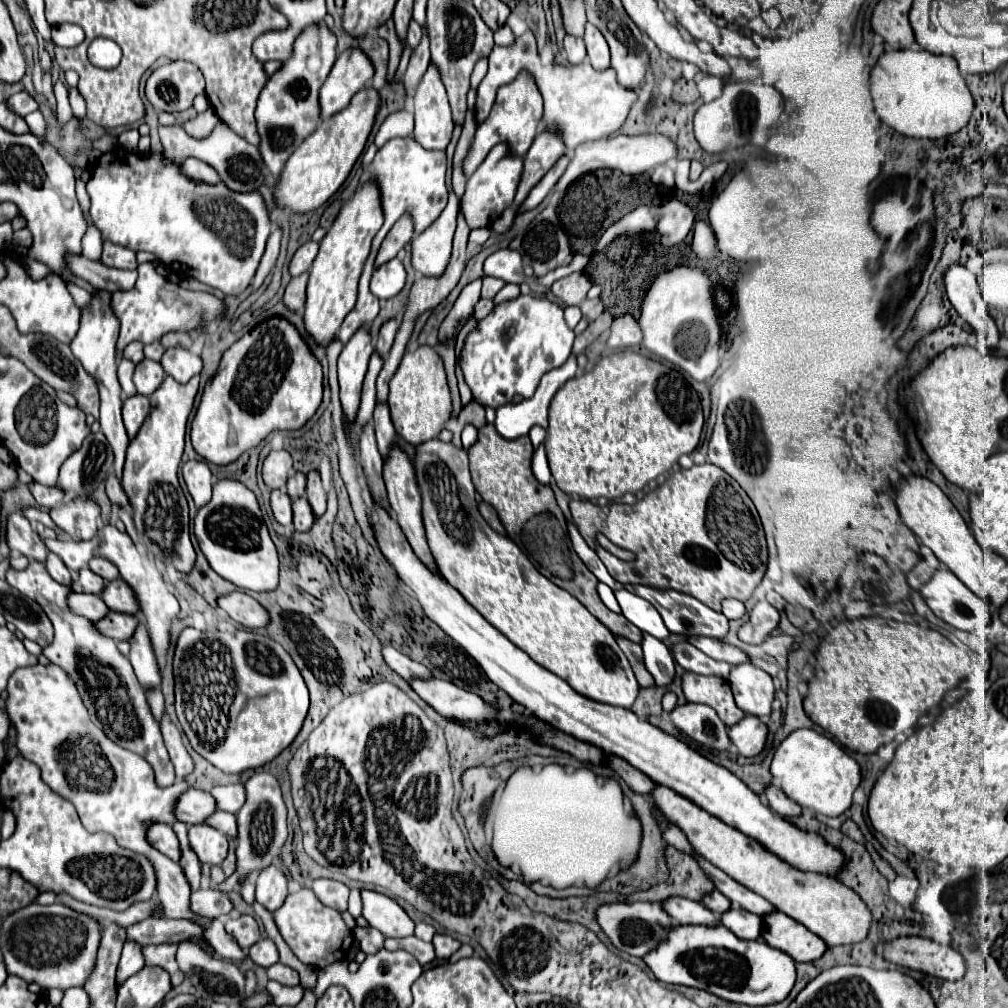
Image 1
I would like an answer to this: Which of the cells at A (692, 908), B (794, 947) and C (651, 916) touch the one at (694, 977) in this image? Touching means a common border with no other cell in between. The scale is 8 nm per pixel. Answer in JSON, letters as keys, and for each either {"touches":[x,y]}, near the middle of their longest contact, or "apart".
{"A":{"touches":[701,925]},"B":{"touches":[779,949]},"C":{"touches":[661,942]}}

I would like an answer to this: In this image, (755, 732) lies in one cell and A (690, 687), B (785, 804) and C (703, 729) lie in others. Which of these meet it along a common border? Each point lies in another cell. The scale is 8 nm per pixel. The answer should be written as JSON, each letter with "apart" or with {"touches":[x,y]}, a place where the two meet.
{"A":{"touches":[736,722]},"B":"apart","C":{"touches":[728,736]}}

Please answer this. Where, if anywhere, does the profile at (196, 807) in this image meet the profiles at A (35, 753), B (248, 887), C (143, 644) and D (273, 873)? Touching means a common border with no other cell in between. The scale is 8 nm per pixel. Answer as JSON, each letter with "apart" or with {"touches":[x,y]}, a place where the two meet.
{"A":{"touches":[179,801]},"B":"apart","C":"apart","D":"apart"}

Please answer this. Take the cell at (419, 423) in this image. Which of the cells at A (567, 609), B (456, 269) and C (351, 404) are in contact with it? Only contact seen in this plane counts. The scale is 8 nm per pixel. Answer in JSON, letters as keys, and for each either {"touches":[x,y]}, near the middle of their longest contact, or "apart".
{"A":{"touches":[426,441]},"B":{"touches":[394,374]},"C":"apart"}

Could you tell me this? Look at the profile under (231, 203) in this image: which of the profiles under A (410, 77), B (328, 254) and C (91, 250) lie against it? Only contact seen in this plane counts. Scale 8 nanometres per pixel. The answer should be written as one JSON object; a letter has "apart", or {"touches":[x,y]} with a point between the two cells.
{"A":"apart","B":"apart","C":{"touches":[97,229]}}

